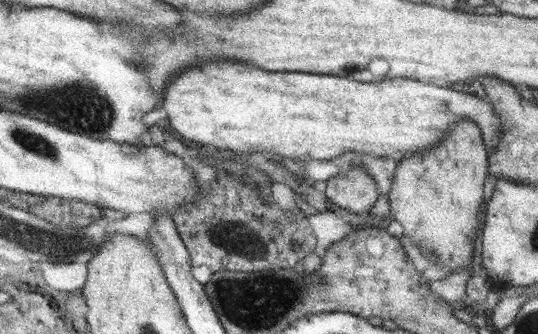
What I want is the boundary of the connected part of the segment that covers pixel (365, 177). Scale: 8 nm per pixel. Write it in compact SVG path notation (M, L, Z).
M356 166L325 181L324 194L335 206L363 218L379 197L380 191L364 168Z

